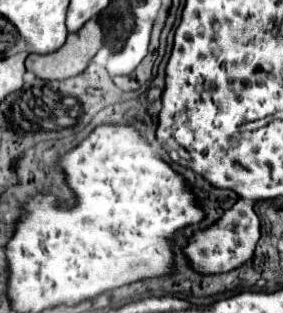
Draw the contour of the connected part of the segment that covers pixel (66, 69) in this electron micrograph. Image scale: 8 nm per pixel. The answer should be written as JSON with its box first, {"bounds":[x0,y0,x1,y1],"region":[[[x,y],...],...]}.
{"bounds":[27,20,103,80],"region":[[[89,20],[85,28],[67,36],[67,42],[51,54],[29,54],[27,70],[35,72],[41,80],[67,80],[85,72],[89,60],[103,46],[103,30],[97,20]]]}

